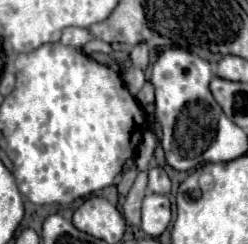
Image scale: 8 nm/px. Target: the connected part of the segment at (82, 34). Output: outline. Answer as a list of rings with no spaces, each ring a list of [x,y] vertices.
[[[66,28],[62,32],[62,44],[66,46],[74,46],[74,48],[82,48],[86,42],[90,42],[92,36],[88,34],[86,28]]]

